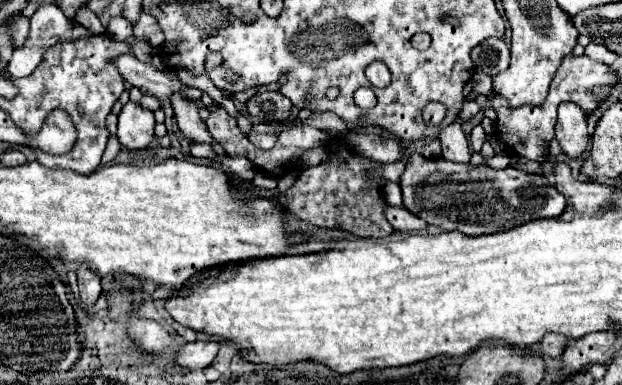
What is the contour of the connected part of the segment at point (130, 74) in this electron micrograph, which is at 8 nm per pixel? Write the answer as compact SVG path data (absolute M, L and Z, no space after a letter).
M124 54L124 56L116 58L116 66L118 66L118 70L120 70L120 74L122 74L122 78L126 82L140 88L142 92L148 92L148 94L156 96L158 100L180 94L180 96L184 96L188 100L198 102L202 98L202 94L204 94L202 90L186 86L182 80L170 78L166 72L156 70L150 62L148 64L138 62L134 58L134 54Z

